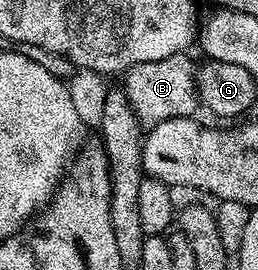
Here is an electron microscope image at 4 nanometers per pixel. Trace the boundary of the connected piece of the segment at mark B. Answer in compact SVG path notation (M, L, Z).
M179 54L160 58L160 62L140 62L126 69L124 91L132 110L138 115L138 121L143 126L153 126L168 118L193 117L194 111L199 111L196 64L188 57L189 55Z

